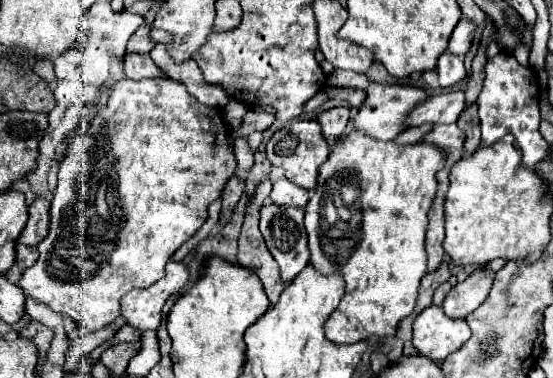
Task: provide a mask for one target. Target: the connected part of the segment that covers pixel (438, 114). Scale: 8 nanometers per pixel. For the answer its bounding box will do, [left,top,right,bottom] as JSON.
[409,91,465,127]

